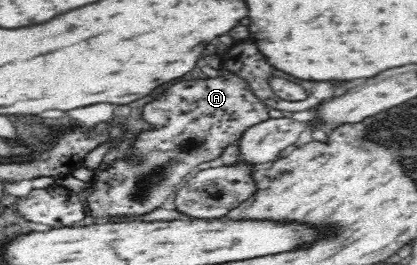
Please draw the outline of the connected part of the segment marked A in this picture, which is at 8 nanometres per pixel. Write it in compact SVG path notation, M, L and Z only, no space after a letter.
M223 71L222 76L217 78L189 79L175 83L165 91L161 99L155 99L143 107L143 119L153 128L141 132L133 144L134 153L140 157L132 160L120 158L109 164L107 169L95 171L92 180L89 181L91 194L87 199L93 217L102 221L115 215L143 215L159 208L159 205L165 203L167 197L174 192L175 185L183 184L185 178L193 173L199 163L217 159L223 153L223 149L229 143L239 140L246 129L267 121L268 110L269 106L253 94L249 84L245 84L239 76L231 72Z

